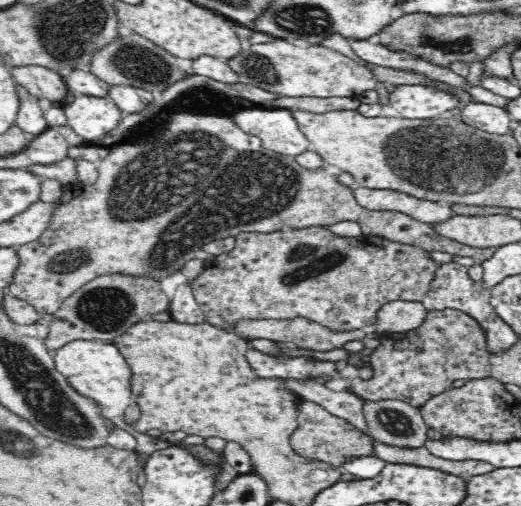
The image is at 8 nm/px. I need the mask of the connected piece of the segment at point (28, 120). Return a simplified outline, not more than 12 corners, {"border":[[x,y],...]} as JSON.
{"border":[[16,83],[16,125],[30,138],[50,126],[39,99]]}

